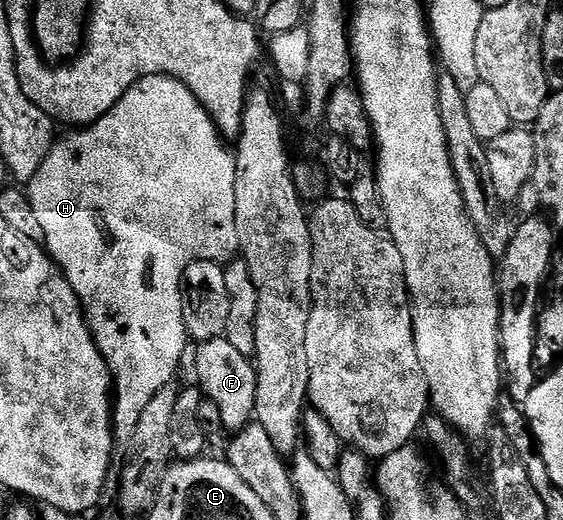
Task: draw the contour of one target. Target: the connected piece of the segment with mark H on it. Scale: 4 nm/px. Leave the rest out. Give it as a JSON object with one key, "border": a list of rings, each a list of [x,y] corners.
{"border":[[[147,74],[140,78],[110,108],[106,116],[102,116],[90,126],[73,129],[64,139],[53,141],[52,151],[48,153],[41,167],[26,184],[26,193],[34,212],[38,216],[38,224],[42,224],[42,243],[45,250],[52,256],[52,261],[60,267],[66,276],[70,288],[74,288],[80,297],[80,306],[84,317],[92,329],[94,340],[102,352],[112,373],[114,383],[114,409],[112,425],[117,443],[131,443],[134,432],[138,428],[138,420],[142,420],[142,411],[146,404],[158,396],[162,388],[173,385],[176,369],[180,366],[180,357],[184,354],[186,331],[184,328],[184,270],[192,262],[218,262],[227,264],[240,254],[240,237],[234,220],[234,184],[236,183],[236,155],[230,149],[214,120],[206,112],[206,108],[193,96],[190,88],[177,78],[168,78],[165,74]]]}

